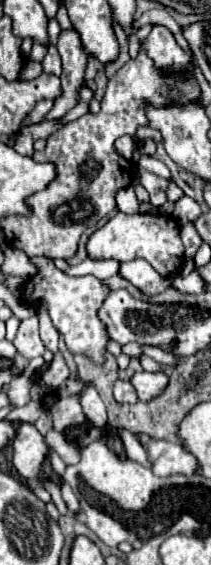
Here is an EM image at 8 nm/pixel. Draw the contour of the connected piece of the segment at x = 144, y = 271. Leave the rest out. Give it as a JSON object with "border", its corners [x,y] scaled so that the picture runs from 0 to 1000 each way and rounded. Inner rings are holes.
{"border":[[[626,460],[626,464],[588,464],[569,471],[569,488],[597,492],[607,499],[626,499],[645,510],[664,510],[682,520],[730,524],[749,517],[777,517],[796,506],[796,496],[777,488],[758,488],[711,464],[692,460]]]}

